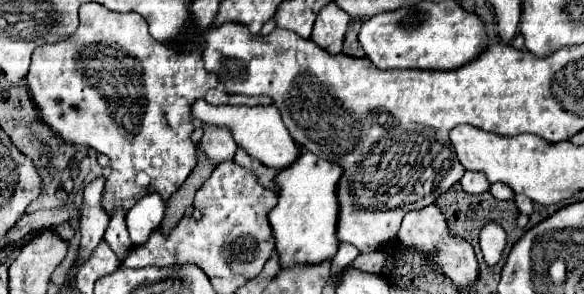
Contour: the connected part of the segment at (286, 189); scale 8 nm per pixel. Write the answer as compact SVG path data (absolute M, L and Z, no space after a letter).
M303 151L297 165L291 165L277 173L277 205L269 211L269 225L275 237L275 253L279 255L281 269L295 265L319 265L331 261L337 253L335 221L337 221L337 181L341 177L341 167L315 157L311 151Z

